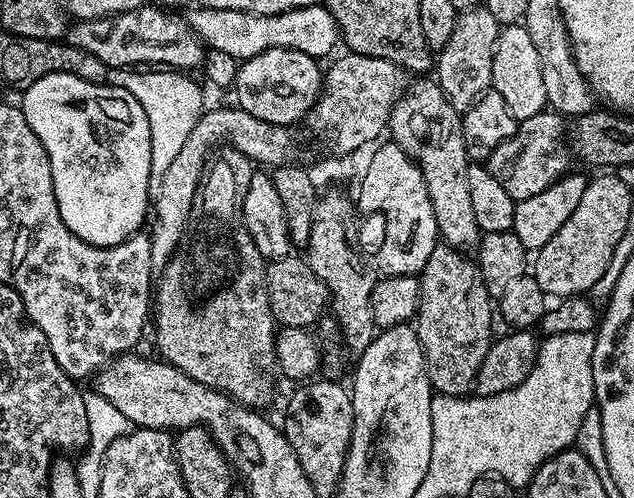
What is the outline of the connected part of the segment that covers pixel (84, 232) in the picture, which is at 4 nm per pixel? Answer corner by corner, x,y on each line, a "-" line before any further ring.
69,73
47,74
24,88
21,95
25,119
35,126
37,139
41,139
41,147
49,155
53,191
65,227
90,245
119,245
140,232
148,220
149,198
153,193
149,187
151,144
145,107
121,87
89,83

